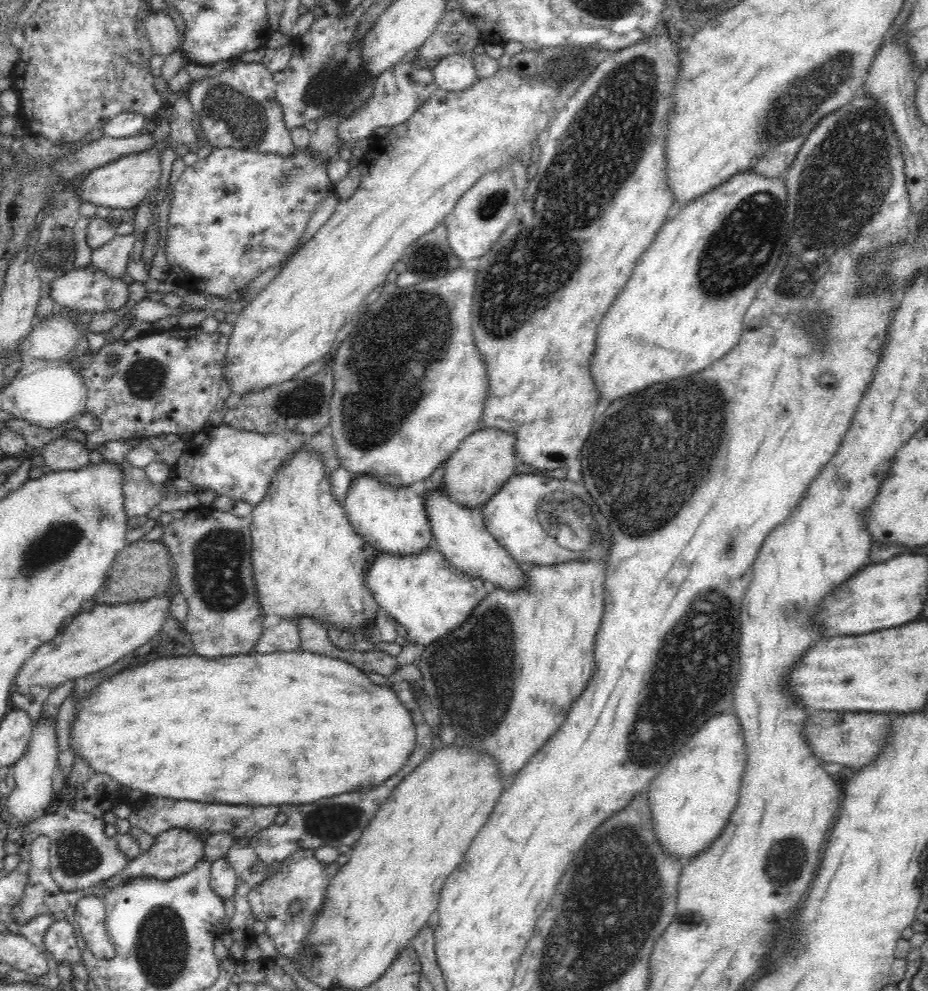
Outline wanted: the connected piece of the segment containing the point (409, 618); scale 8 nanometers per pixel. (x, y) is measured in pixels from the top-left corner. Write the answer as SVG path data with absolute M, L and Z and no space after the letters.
M429 547L407 555L377 551L365 570L365 583L378 608L385 610L400 628L405 628L408 640L423 646L448 634L456 625L464 624L464 620L468 620L469 612L487 595L489 588L484 580L462 572L448 562L440 551Z

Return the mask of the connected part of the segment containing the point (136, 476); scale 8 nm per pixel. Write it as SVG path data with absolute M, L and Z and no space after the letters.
M127 461L122 463L124 467L125 486L124 508L127 516L140 518L154 510L162 501L158 486L154 485L146 476L143 468L134 467Z

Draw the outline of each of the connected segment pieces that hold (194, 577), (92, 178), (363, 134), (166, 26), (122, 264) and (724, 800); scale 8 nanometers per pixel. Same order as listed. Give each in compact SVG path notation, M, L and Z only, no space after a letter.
M199 504L163 528L160 540L169 550L172 565L176 569L178 588L188 601L189 613L184 624L194 643L196 655L214 658L251 653L264 632L265 616L262 615L262 605L258 601L258 589L254 581L251 555L253 540L249 524L250 517L238 518L212 506L203 507Z
M164 121L154 128L153 141L146 148L146 152L134 152L128 156L120 156L120 159L114 160L114 162L92 169L88 178L82 183L81 198L93 202L97 206L108 206L113 209L123 208L129 211L133 211L138 204L145 204L146 197L152 197L154 194L162 174L161 156L167 147L169 125Z
M407 58L393 64L376 77L376 88L372 98L362 104L358 112L350 118L338 122L336 136L341 144L357 142L362 139L372 139L373 130L378 126L393 127L404 122L437 88L432 73L424 65L418 65L413 59Z
M148 10L142 27L147 32L154 54L166 56L178 50L178 30L168 12Z
M134 234L116 235L100 248L93 249L89 264L102 269L112 277L120 278L126 273L126 262L134 242L136 242Z
M735 713L714 714L689 736L646 790L652 825L666 851L686 862L718 838L737 803L746 763L743 728Z

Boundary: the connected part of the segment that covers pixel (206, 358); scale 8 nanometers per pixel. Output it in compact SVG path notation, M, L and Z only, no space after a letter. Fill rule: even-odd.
M200 326L177 327L162 333L140 334L127 341L122 337L116 338L105 343L98 352L89 349L88 352L82 353L82 356L74 356L70 364L78 372L87 389L86 414L92 414L100 420L100 428L86 436L84 448L92 451L112 440L150 438L160 434L180 436L203 429L221 399L218 389L225 378L228 344L229 337L221 333L206 334ZM112 353L120 355L120 363L116 366L106 363L106 357Z

